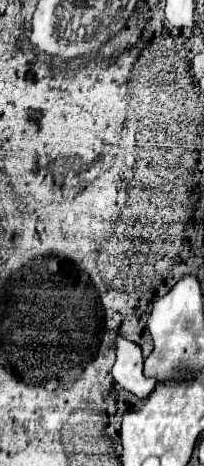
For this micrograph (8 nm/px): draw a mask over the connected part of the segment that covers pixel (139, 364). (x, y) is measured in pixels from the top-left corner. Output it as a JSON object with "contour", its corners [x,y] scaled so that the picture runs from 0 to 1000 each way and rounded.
{"contour":[[[574,719],[564,732],[564,783],[554,783],[554,809],[564,818],[662,843],[672,852],[721,852],[750,835],[760,835],[760,813],[730,813],[701,805],[701,762],[691,762],[691,745],[632,727],[613,727],[603,719]]]}

